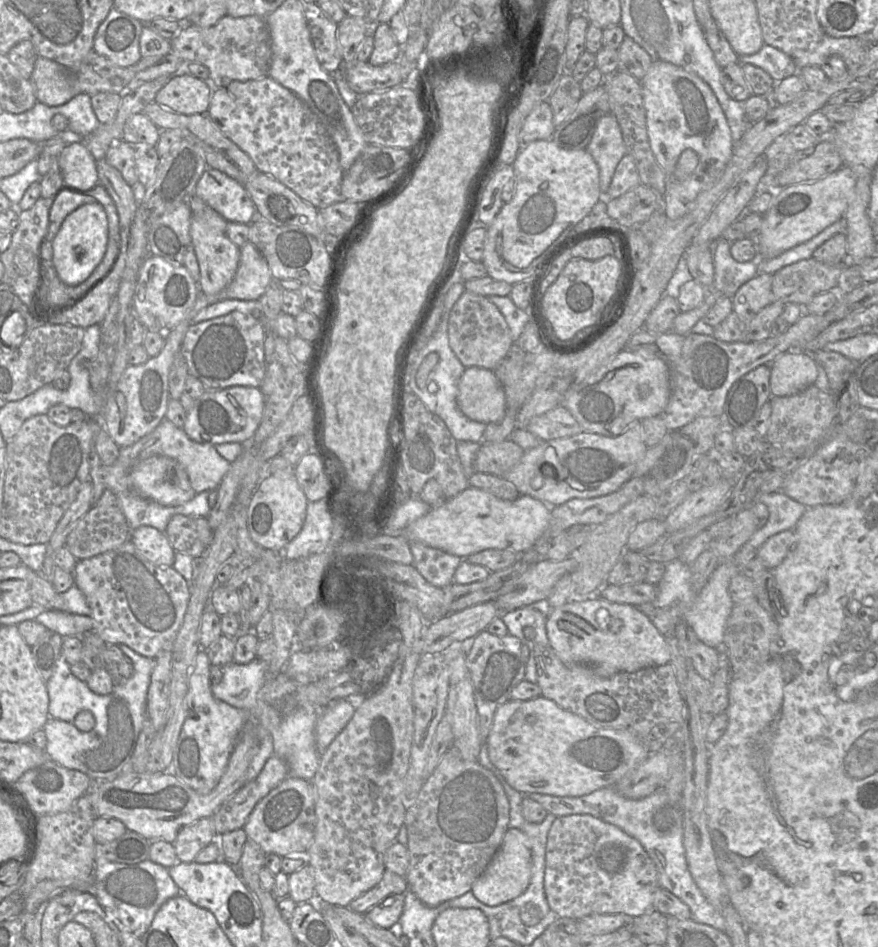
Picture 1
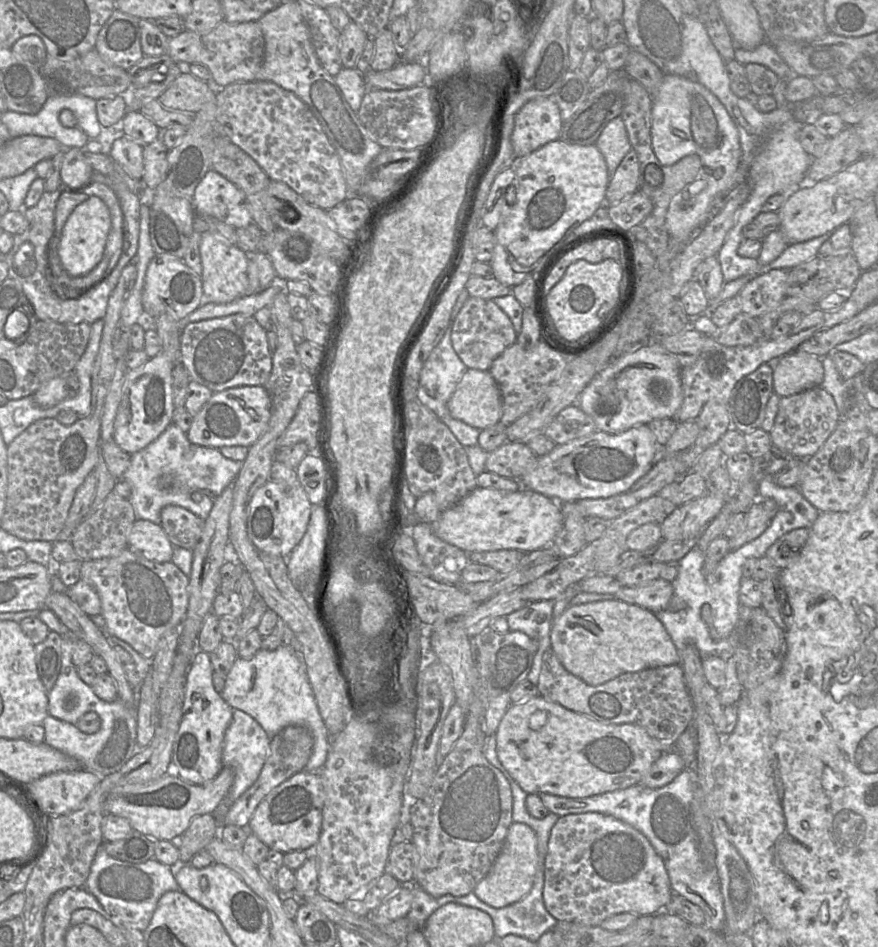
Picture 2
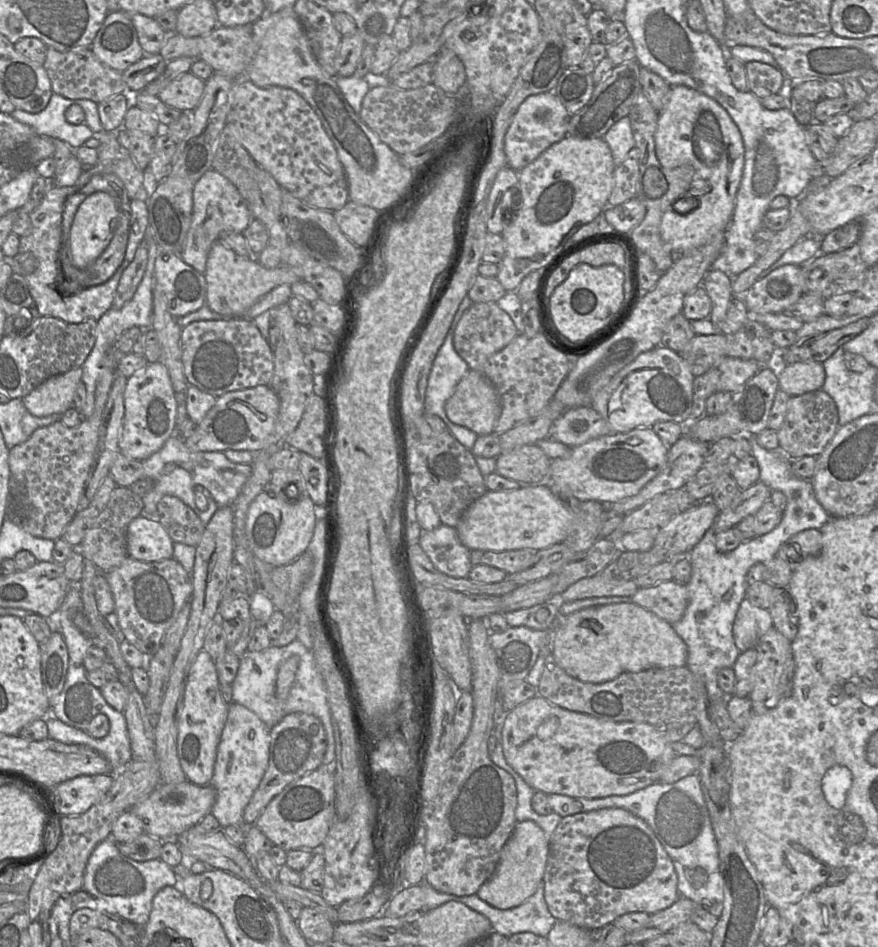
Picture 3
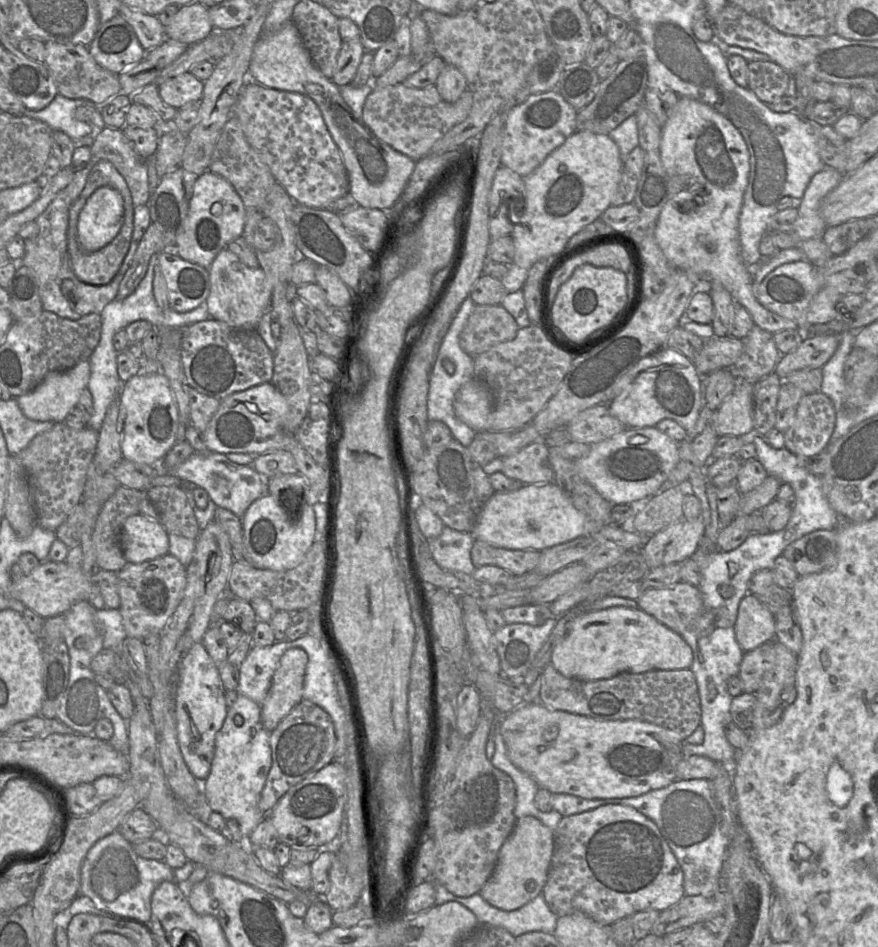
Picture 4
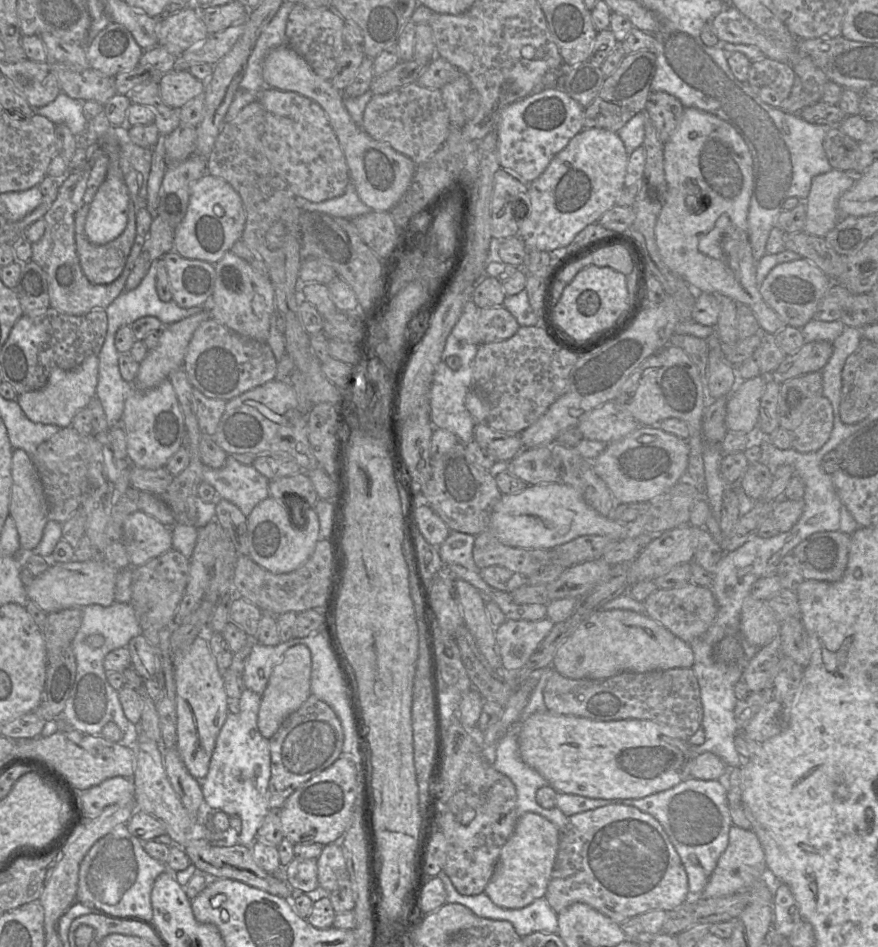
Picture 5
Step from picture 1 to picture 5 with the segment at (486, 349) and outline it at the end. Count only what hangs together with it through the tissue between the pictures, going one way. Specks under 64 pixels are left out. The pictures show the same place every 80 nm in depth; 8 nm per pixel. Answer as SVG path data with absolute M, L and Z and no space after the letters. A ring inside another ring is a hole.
M504 306L479 308L476 342L481 345L507 340L519 327L515 317Z

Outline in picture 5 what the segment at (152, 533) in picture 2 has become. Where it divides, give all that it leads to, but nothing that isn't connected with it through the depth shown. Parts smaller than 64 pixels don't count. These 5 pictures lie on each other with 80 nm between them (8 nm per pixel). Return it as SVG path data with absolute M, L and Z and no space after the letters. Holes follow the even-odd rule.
M137 510L129 514L123 523L122 543L130 567L139 567L172 548L171 527Z

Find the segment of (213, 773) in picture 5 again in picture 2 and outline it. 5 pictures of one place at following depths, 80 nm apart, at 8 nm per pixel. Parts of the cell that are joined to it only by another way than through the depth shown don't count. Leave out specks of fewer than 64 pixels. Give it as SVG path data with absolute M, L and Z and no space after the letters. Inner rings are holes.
M233 709L233 718L226 729L223 749L223 767L230 767L234 771L233 784L218 809L213 813L219 826L222 827L222 817L225 816L230 805L234 803L257 780L270 750L270 739L261 725L249 714Z

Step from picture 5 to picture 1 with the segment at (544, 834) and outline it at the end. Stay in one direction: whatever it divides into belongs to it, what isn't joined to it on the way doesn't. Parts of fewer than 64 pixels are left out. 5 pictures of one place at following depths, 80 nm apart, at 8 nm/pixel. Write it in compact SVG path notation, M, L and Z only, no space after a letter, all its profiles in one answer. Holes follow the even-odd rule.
M509 827L502 843L484 872L474 882L472 893L487 906L498 906L520 896L527 889L532 869L530 841L521 830Z

